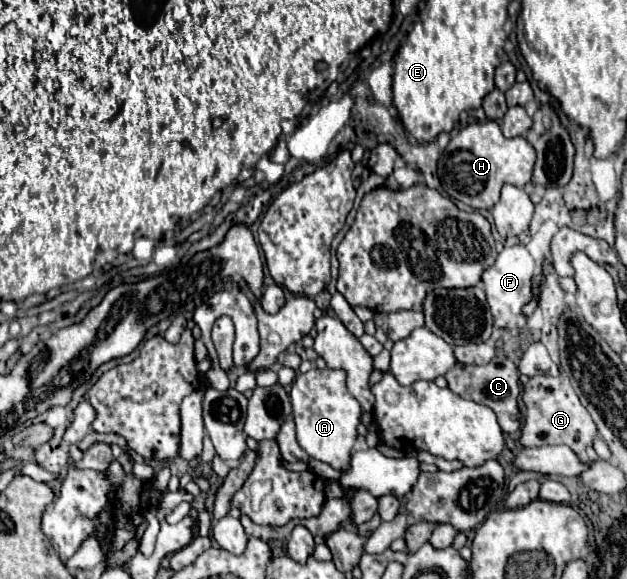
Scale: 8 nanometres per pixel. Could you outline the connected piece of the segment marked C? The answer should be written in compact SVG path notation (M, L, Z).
M503 353L495 355L491 363L487 365L455 365L447 375L449 389L457 393L463 399L471 399L475 403L487 405L495 411L499 425L505 433L515 433L521 429L521 411L519 411L519 395L521 395L521 383L519 383L519 371L513 361L509 361Z

